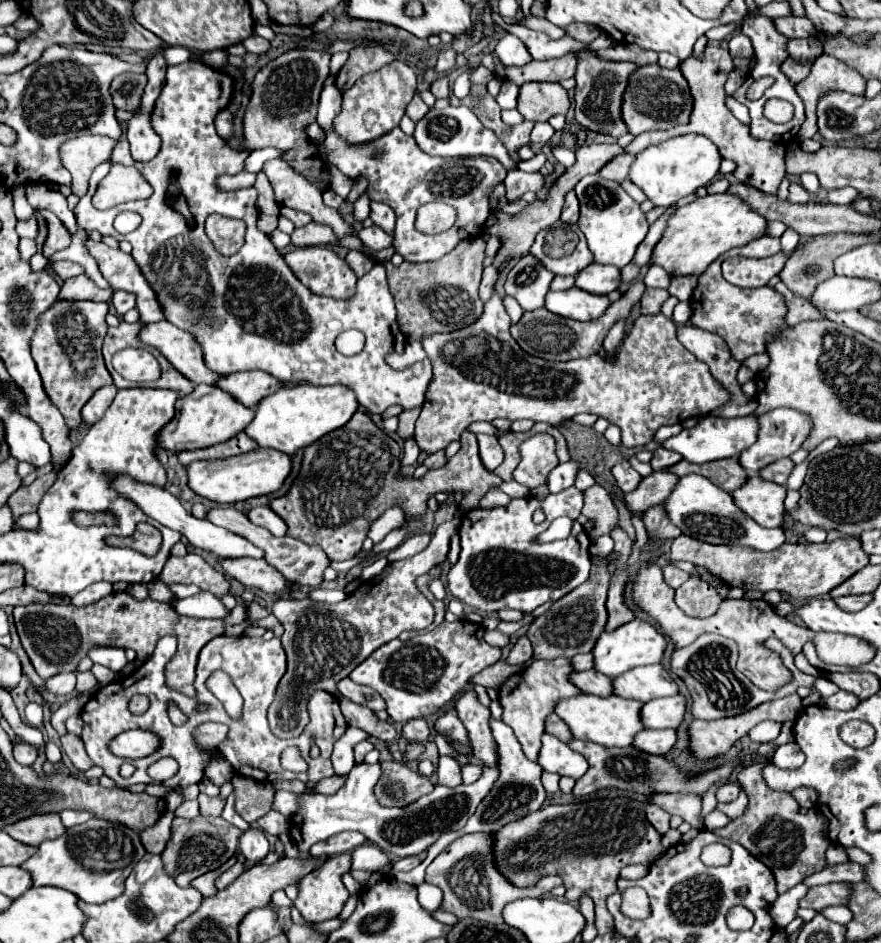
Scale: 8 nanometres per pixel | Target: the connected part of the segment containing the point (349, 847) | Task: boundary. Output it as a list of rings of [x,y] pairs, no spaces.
[[[346,831],[346,833],[340,833],[328,841],[322,841],[322,843],[316,843],[310,847],[310,855],[312,857],[320,857],[320,855],[326,855],[326,857],[332,857],[332,855],[338,855],[338,853],[346,853],[346,851],[354,851],[356,847],[360,847],[362,843],[366,843],[368,839],[364,839],[364,835],[356,833],[356,831]]]

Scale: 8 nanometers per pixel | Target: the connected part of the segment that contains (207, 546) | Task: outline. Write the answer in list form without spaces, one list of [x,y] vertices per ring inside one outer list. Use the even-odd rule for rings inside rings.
[[[114,475],[110,479],[112,483],[112,489],[118,493],[118,495],[124,495],[124,499],[132,499],[148,517],[152,517],[154,521],[182,533],[194,547],[198,549],[204,549],[208,553],[214,553],[216,557],[254,557],[254,559],[262,559],[264,557],[264,551],[260,551],[256,545],[248,543],[248,539],[228,531],[228,529],[222,529],[222,527],[216,527],[214,523],[210,521],[202,521],[202,519],[196,519],[192,513],[188,513],[184,509],[184,505],[166,489],[162,487],[152,487],[152,483],[136,483],[136,479],[128,479],[128,475]]]

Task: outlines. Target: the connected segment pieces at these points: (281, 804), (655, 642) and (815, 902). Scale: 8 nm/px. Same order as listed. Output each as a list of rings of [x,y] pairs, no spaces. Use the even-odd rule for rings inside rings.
[[[306,789],[304,793],[290,793],[290,791],[276,791],[276,799],[274,799],[274,809],[280,811],[286,817],[292,817],[296,813],[298,807],[298,799],[302,795],[310,795],[314,793],[314,789]]]
[[[632,619],[630,623],[624,623],[620,625],[618,629],[614,631],[604,631],[594,649],[592,649],[592,655],[594,655],[594,669],[608,675],[608,677],[618,677],[634,667],[640,667],[640,665],[652,665],[652,663],[660,663],[662,655],[664,655],[664,649],[666,649],[666,637],[660,635],[650,623],[642,621],[642,619]]]
[[[828,883],[828,885],[810,887],[806,897],[800,901],[800,907],[822,911],[824,907],[830,905],[846,905],[848,893],[850,893],[848,883]]]

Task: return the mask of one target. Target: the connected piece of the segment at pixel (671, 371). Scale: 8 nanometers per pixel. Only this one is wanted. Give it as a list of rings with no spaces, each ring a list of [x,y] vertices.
[[[494,293],[476,323],[452,333],[436,333],[422,339],[422,347],[434,367],[434,377],[428,387],[426,403],[416,421],[414,433],[414,439],[422,453],[436,453],[440,449],[446,449],[452,441],[458,441],[464,429],[474,421],[532,419],[560,425],[578,413],[596,413],[598,417],[608,419],[612,425],[618,425],[622,431],[624,447],[646,447],[654,441],[654,435],[662,425],[680,423],[680,413],[682,421],[688,417],[702,417],[728,399],[728,393],[714,381],[708,367],[698,361],[688,349],[684,349],[676,339],[676,325],[664,313],[640,315],[634,321],[630,333],[616,349],[614,365],[606,363],[600,355],[566,363],[552,363],[532,357],[520,349],[508,329],[510,317],[502,305],[502,299],[498,297],[498,293]]]

